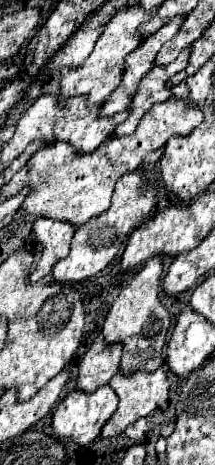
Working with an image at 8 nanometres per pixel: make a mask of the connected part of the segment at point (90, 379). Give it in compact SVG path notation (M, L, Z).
M98 336L78 364L76 388L82 392L94 392L96 388L108 384L110 378L118 372L120 354L120 344L106 344L104 338Z

